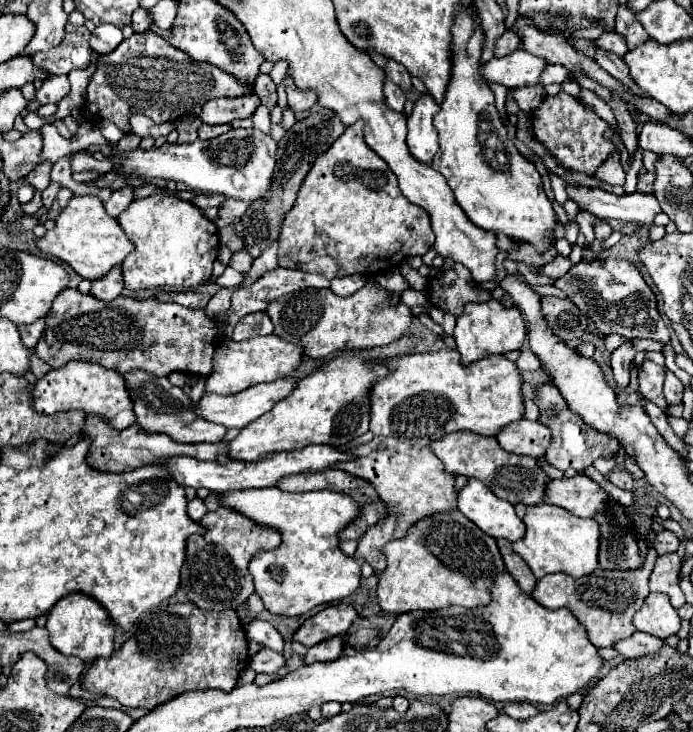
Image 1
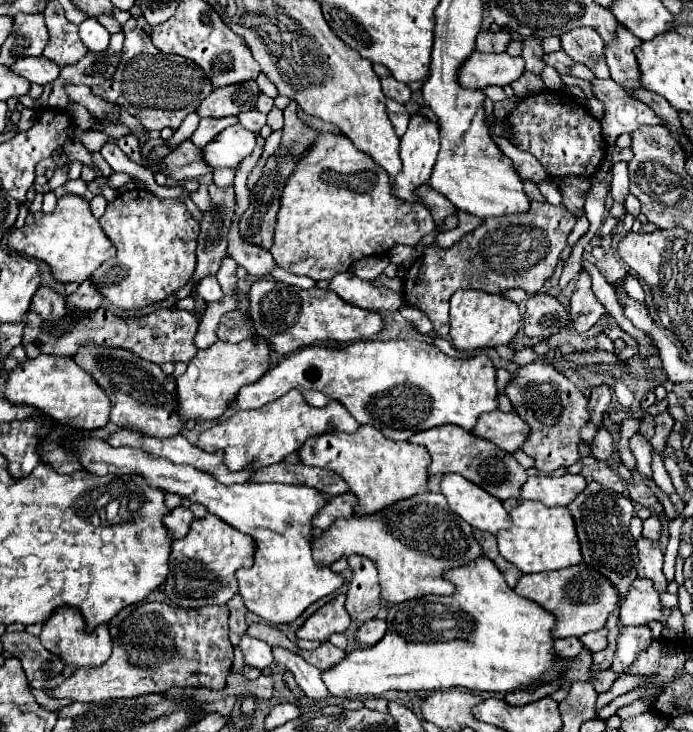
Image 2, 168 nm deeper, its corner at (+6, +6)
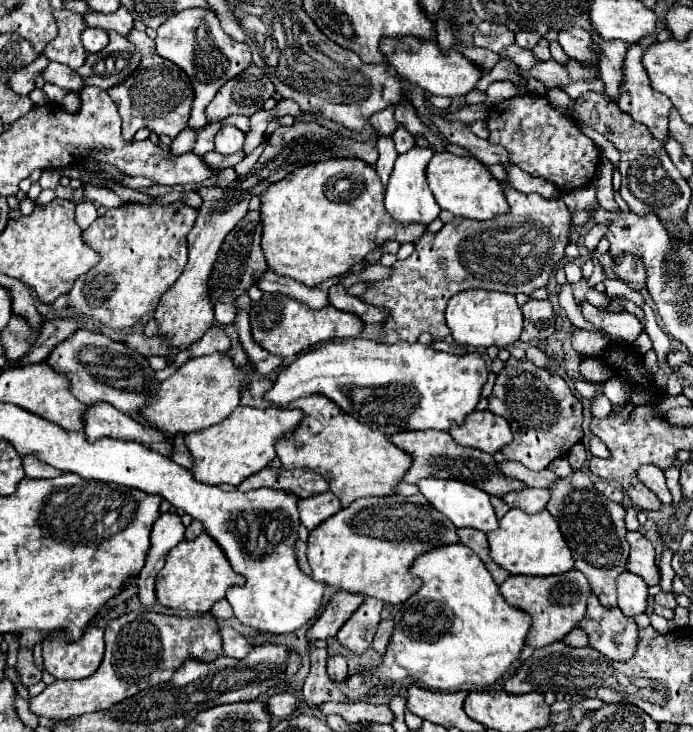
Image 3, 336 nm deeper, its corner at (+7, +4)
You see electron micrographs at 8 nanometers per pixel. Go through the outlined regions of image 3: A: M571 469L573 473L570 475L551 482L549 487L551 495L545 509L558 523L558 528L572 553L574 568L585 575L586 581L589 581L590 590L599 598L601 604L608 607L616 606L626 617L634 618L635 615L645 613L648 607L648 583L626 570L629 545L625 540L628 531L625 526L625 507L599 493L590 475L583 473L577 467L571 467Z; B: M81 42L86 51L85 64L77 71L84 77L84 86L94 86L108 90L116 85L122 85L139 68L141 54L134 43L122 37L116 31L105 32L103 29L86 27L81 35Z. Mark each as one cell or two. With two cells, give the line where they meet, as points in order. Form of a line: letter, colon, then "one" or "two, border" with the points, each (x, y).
A: two, border (626, 570), (615, 580), (616, 605)
B: two, border (108, 32), (109, 39), (106, 45), (98, 52), (86, 54)

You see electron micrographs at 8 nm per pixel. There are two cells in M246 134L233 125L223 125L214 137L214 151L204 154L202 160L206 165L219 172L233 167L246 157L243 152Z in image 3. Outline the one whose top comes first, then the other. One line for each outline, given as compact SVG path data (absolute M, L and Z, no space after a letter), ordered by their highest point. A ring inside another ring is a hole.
M223 125L214 137L214 151L225 156L233 155L244 147L246 134L233 125Z
M243 148L239 151L233 153L233 155L225 156L217 151L211 151L210 153L204 154L202 156L202 160L205 161L206 165L215 169L215 171L219 172L221 169L233 167L237 165L240 161L242 161L246 157L246 153L243 152Z

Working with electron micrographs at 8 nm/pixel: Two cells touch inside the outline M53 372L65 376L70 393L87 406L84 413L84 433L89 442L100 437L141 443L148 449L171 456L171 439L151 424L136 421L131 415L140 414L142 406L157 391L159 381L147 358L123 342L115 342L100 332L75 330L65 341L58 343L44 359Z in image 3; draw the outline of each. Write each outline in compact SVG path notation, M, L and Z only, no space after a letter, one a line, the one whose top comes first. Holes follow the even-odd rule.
M86 329L75 330L65 341L58 343L44 359L53 372L65 376L69 381L70 393L88 406L106 402L125 414L140 414L142 406L157 391L159 381L149 366L147 358L123 342L115 342L100 332Z
M106 402L87 406L84 413L84 433L89 442L109 437L141 443L166 456L171 456L173 452L171 439L166 434L154 429L151 424L136 421L130 414L125 414Z

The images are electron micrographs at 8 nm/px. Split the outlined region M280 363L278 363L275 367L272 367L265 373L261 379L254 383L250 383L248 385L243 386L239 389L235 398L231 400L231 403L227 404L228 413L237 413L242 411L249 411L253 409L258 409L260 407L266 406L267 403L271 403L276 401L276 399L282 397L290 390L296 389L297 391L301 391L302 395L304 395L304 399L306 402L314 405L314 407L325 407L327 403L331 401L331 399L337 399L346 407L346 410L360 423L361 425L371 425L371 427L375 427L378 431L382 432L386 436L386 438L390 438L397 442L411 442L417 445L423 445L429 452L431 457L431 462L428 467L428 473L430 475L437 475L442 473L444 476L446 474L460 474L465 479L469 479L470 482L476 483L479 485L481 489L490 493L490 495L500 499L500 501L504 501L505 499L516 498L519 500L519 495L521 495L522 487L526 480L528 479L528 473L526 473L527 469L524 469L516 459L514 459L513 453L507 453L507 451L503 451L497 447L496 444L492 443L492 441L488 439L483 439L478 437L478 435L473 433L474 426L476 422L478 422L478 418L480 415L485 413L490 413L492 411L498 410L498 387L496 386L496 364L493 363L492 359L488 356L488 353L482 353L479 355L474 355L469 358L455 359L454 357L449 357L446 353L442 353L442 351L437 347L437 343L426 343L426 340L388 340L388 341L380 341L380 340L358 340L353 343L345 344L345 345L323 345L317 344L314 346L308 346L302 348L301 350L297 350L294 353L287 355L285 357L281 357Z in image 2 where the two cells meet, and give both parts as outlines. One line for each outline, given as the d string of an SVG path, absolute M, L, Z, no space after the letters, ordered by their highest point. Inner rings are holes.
M358 340L353 343L345 344L345 345L323 345L317 344L314 346L308 346L302 348L301 350L297 350L294 353L287 355L285 357L281 357L280 363L278 363L275 367L272 367L265 373L261 379L254 383L250 383L248 385L243 386L239 389L235 398L231 400L231 403L227 404L228 413L237 413L242 411L249 411L253 409L258 409L260 407L266 406L267 403L271 403L276 401L276 399L282 397L290 390L296 389L297 391L301 391L302 395L304 395L304 399L306 402L314 405L314 407L325 407L327 403L331 401L331 399L337 399L346 407L346 410L360 423L361 425L371 425L371 427L375 427L378 431L382 432L386 436L386 438L390 438L397 442L409 442L410 438L413 438L414 435L417 435L421 431L430 430L436 428L441 425L456 425L457 427L462 427L462 429L466 429L466 431L473 431L476 422L478 422L478 418L480 415L485 413L490 413L492 411L498 410L498 387L496 386L496 364L493 363L492 359L488 356L488 353L482 353L479 355L474 355L469 358L455 359L454 357L449 357L446 353L442 353L442 351L437 347L437 343L426 343L426 340L388 340L388 341L380 341L380 340Z
M441 425L421 431L410 438L409 442L423 445L428 450L431 457L428 467L429 476L439 473L444 476L446 474L460 474L500 501L510 498L519 500L522 487L529 477L526 473L527 469L524 469L514 459L513 453L507 453L507 451L498 448L492 441L478 437L473 431L466 431L466 429L456 425Z

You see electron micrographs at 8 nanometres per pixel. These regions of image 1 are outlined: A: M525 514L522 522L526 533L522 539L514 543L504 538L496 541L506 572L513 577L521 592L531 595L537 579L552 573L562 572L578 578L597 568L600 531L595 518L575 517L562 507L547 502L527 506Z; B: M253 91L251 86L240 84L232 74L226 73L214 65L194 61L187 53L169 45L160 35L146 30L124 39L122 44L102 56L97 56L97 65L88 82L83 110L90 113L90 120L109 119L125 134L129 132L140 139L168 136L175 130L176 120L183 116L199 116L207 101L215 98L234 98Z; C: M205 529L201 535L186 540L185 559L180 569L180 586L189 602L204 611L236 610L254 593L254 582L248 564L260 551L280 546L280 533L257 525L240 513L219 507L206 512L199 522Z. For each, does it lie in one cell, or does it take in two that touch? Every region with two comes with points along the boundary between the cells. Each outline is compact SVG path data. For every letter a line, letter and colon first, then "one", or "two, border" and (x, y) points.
A: two, border (512, 543), (511, 548), (527, 565), (536, 580)
B: two, border (174, 122), (154, 122), (147, 116), (134, 113), (127, 119), (129, 131)
C: one

